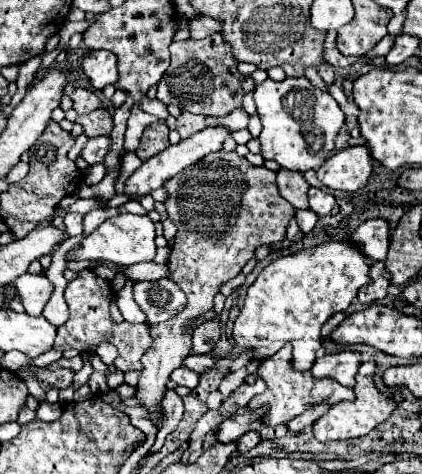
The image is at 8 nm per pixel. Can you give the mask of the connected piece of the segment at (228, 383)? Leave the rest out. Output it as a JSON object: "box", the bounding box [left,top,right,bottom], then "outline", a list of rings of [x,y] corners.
{"box":[219,368,247,398],"outline":[[[245,368],[227,374],[227,376],[221,380],[221,386],[219,386],[219,392],[223,394],[223,398],[227,398],[235,388],[239,388],[239,384],[245,382],[245,376],[247,376],[247,370],[245,370]]]}

